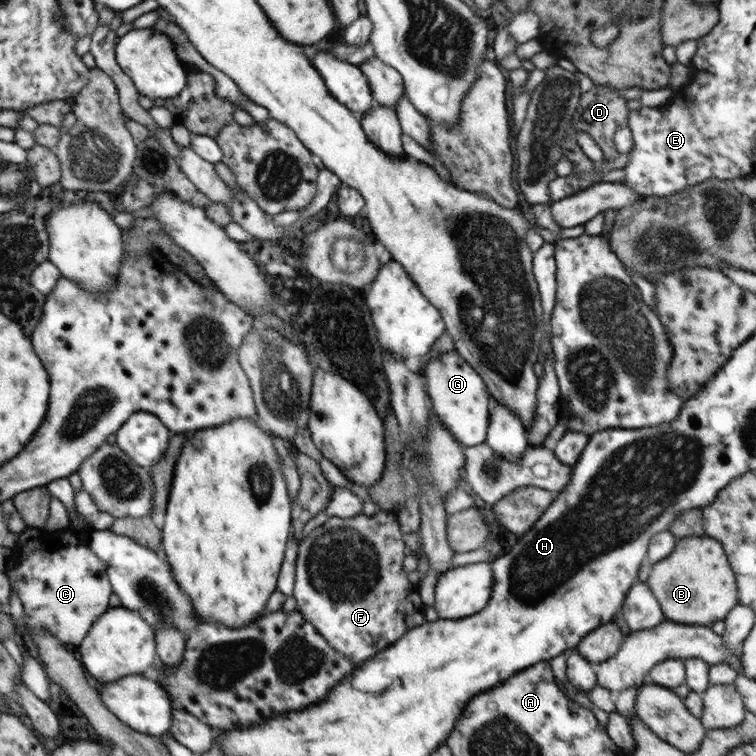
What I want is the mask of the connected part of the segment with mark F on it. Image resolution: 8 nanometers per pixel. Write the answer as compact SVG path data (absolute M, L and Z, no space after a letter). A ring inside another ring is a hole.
M378 509L372 516L362 513L352 518L330 517L324 524L317 526L308 537L302 538L299 542L296 561L296 581L292 594L294 600L298 603L298 611L305 616L306 620L314 625L314 628L328 641L328 644L334 647L334 650L337 650L348 658L348 660L352 660L356 664L364 663L365 660L371 659L378 652L388 648L391 644L402 638L410 629L420 626L426 621L424 615L426 607L422 605L418 589L410 584L408 574L404 571L404 567L402 567L402 561L406 556L405 550L407 549L407 546L404 544L403 535L394 513Z

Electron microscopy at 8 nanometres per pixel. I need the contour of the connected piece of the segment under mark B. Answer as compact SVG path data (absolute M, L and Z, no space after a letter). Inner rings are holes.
M706 534L679 539L674 552L671 552L664 560L652 564L650 576L645 584L650 587L661 604L664 616L680 624L710 627L718 620L724 621L725 616L739 602L739 587L730 566L727 552L723 549L723 544L719 540Z

